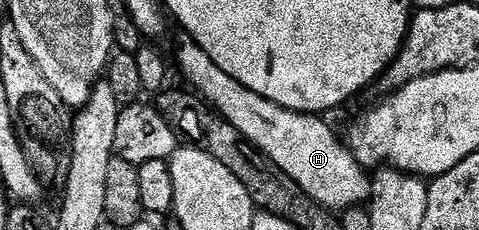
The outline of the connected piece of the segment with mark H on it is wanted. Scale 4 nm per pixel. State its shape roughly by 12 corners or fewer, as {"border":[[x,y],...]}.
{"border":[[188,36],[189,85],[331,212],[369,203],[371,175],[325,117],[244,88]]}

